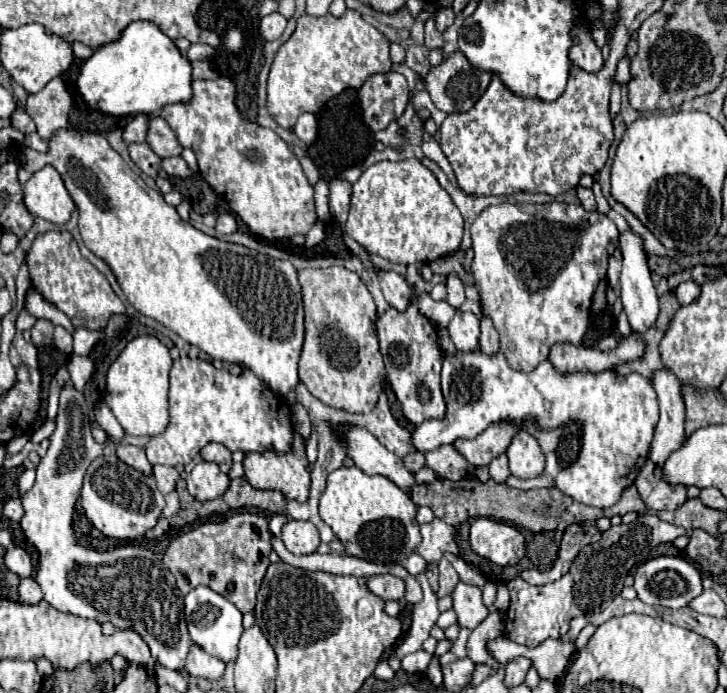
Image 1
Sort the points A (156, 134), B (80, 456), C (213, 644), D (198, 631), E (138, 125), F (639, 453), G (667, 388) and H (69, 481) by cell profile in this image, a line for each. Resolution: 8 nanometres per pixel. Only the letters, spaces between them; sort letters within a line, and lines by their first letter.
A
B H
C D
E
F
G

